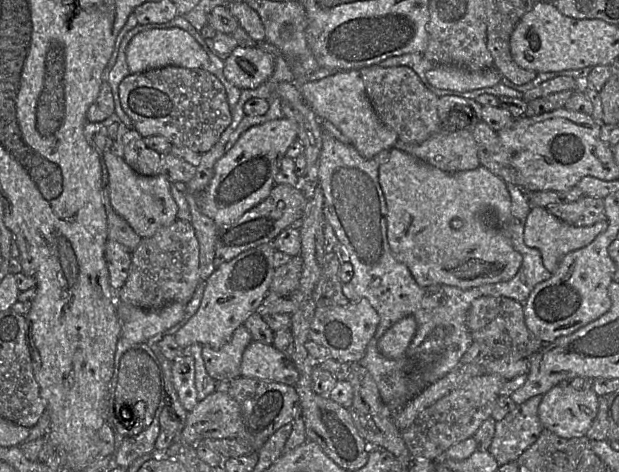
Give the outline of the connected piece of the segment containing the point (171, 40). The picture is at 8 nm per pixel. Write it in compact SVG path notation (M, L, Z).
M178 27L149 29L135 35L126 49L130 74L141 73L168 65L189 69L203 68L208 56L200 44L185 30Z

